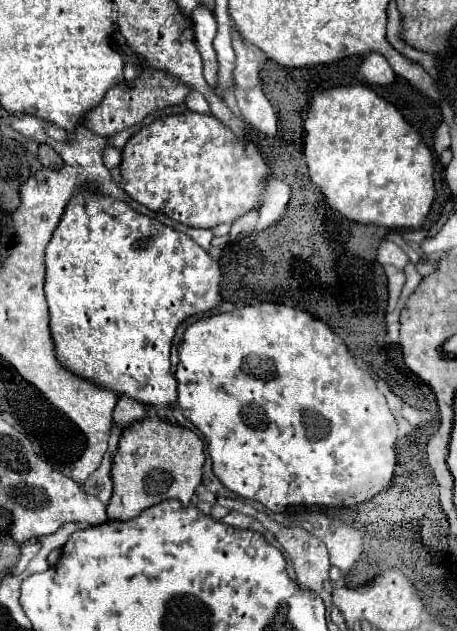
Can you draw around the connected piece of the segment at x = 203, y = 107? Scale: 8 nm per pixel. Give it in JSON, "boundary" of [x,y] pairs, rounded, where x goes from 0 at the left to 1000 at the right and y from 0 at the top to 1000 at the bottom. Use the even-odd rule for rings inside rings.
{"boundary":[[[433,146],[411,149],[407,165],[411,165],[411,171],[416,171],[416,174],[425,174],[425,177],[438,177],[438,181],[460,181],[460,165],[455,165],[455,158],[451,158],[442,149],[433,149]]]}

